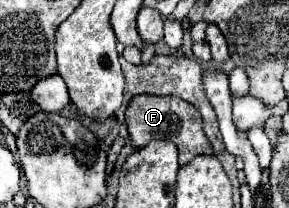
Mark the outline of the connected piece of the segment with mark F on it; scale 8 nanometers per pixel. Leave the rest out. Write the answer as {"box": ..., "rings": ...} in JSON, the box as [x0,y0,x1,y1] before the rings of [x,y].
{"box":[126,95,212,165],"rings":[[[136,95],[126,107],[126,127],[136,147],[148,145],[152,139],[170,139],[180,153],[180,165],[186,165],[198,155],[212,155],[212,145],[202,131],[200,111],[180,97]]]}

